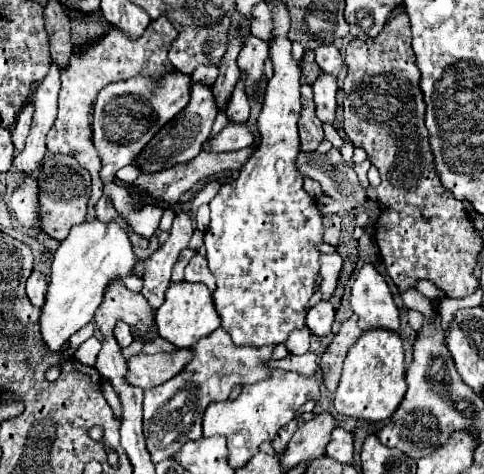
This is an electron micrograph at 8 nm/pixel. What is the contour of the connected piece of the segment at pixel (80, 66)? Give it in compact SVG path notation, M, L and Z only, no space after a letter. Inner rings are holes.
M160 17L150 23L140 39L128 39L122 31L110 25L108 33L102 35L98 41L92 41L70 55L68 67L62 71L62 89L60 89L60 103L58 103L58 117L52 129L46 135L46 147L54 155L72 155L84 169L92 175L92 197L88 203L88 219L94 219L94 205L102 197L104 183L100 179L100 157L92 143L92 127L90 127L90 111L96 101L96 95L102 87L132 79L136 75L152 77L154 81L162 79L168 73L176 73L172 63L168 63L168 47L176 41L176 29L168 19Z

